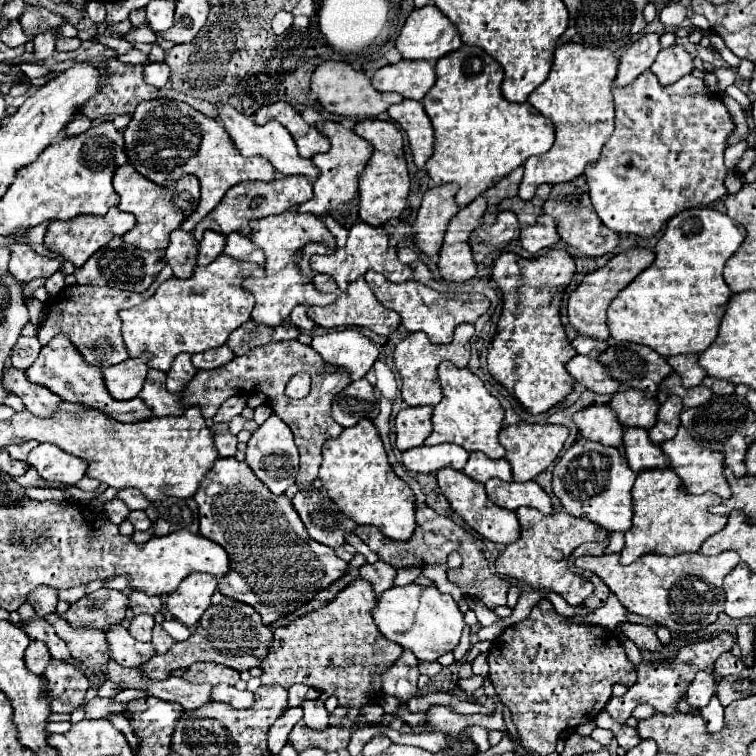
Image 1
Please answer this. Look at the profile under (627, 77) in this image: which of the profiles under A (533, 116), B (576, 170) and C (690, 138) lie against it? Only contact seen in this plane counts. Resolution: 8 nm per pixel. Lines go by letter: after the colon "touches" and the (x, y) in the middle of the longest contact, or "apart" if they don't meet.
A: apart
B: touches (617, 71)
C: touches (632, 81)

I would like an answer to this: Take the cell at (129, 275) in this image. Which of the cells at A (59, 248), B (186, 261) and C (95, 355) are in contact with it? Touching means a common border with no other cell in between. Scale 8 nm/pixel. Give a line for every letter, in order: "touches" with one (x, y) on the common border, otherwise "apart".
A: touches (98, 249)
B: touches (165, 257)
C: touches (121, 289)

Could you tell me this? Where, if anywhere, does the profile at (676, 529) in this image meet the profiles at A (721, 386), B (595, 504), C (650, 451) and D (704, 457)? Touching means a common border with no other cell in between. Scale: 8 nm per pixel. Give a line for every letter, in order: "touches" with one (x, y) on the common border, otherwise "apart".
A: apart
B: touches (632, 505)
C: touches (653, 469)
D: touches (693, 493)

